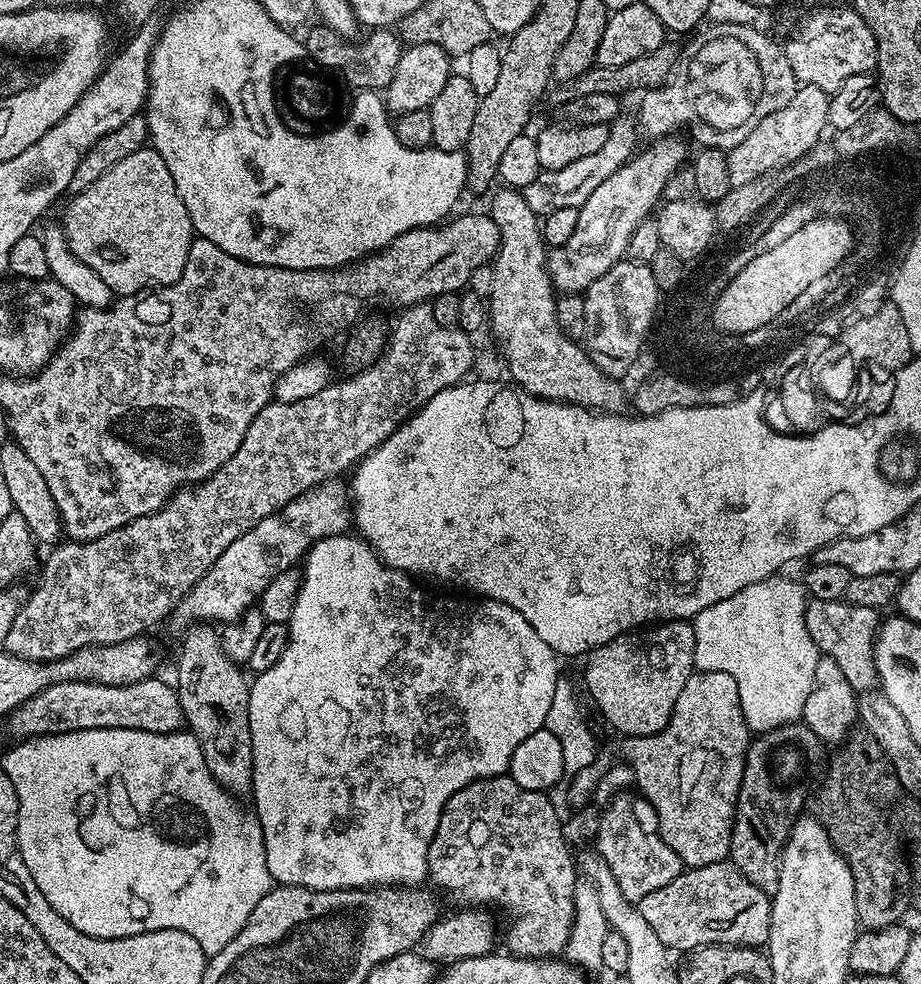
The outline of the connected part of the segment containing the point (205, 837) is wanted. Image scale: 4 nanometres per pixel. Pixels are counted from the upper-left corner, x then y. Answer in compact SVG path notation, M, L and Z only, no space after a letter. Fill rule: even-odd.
M107 728L106 730L78 730L77 732L67 732L66 734L50 734L36 739L24 738L16 744L4 756L4 764L2 770L10 778L10 782L16 791L18 798L18 818L16 819L16 841L18 842L18 850L22 854L22 862L26 862L26 870L30 870L34 882L38 882L38 890L42 890L42 894L46 898L46 902L50 902L50 906L54 906L54 910L58 910L58 914L62 914L62 918L66 918L66 922L70 922L70 926L74 926L78 930L82 930L82 934L90 934L94 938L126 938L134 934L142 934L150 930L182 930L186 934L190 934L190 938L194 938L198 942L198 946L202 946L205 957L211 958L214 954L218 954L218 950L222 950L226 946L226 942L234 942L234 938L238 934L238 930L242 930L242 926L246 926L246 922L250 918L250 914L254 914L254 906L258 906L258 902L262 902L262 898L266 898L266 894L274 887L274 881L270 870L266 866L266 846L264 845L264 831L260 825L260 820L251 811L248 812L239 804L237 797L233 793L227 792L218 781L212 776L210 770L206 766L206 758L202 754L202 746L198 742L198 738L193 736L191 731L181 730L179 732L171 732L170 734L150 734L146 730L126 730L125 728Z

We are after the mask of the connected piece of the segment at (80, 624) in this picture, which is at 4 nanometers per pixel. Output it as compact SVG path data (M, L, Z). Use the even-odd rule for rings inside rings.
M431 303L412 304L399 313L400 316L396 320L396 325L391 325L390 335L387 337L387 345L383 350L383 355L364 371L356 375L349 375L347 378L337 379L328 385L327 388L318 390L318 394L306 398L302 402L269 402L261 412L250 422L250 430L246 430L246 438L242 438L242 446L238 446L238 450L234 454L234 458L230 458L230 462L222 465L210 479L201 480L198 484L185 486L180 491L173 494L172 499L168 501L164 507L159 508L154 514L143 516L142 518L134 518L134 522L130 522L126 526L122 526L118 530L114 530L110 534L102 534L102 538L94 538L80 542L60 542L51 549L52 552L48 556L48 561L39 569L40 585L37 586L29 600L25 599L20 605L18 614L14 618L14 626L10 626L10 634L6 634L6 642L2 646L3 651L10 653L11 656L21 656L27 660L57 660L63 656L74 654L83 648L91 648L94 644L117 644L123 640L129 640L135 636L145 635L155 624L160 624L164 619L171 617L179 606L181 598L186 595L191 588L196 585L199 580L210 570L210 566L214 566L214 562L218 562L218 558L222 554L222 550L226 550L226 546L230 546L230 542L234 542L234 538L242 538L242 534L246 534L246 530L250 530L258 522L262 522L262 518L266 518L270 514L274 514L282 506L286 506L294 498L298 498L306 490L310 490L314 485L320 484L323 480L330 480L339 477L340 472L347 473L349 469L360 463L365 456L370 455L372 451L379 446L390 434L394 434L401 424L407 421L413 412L417 411L428 401L434 398L434 394L438 394L443 388L449 388L458 384L458 376L468 367L471 359L468 342L470 338L468 333L462 331L458 326L447 328L446 326L438 326L438 321L432 313Z

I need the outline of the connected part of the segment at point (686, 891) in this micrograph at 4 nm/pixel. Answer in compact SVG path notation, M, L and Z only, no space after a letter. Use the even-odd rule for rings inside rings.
M730 862L689 868L674 882L666 882L662 890L646 894L638 902L642 918L654 926L654 934L668 948L687 954L693 948L707 944L767 945L772 921L772 901L769 893L758 890Z

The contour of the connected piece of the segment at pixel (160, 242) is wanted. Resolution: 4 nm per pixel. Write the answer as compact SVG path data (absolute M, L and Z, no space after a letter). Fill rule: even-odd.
M150 146L140 148L71 199L62 221L68 249L117 297L167 288L182 278L194 233L162 154Z

